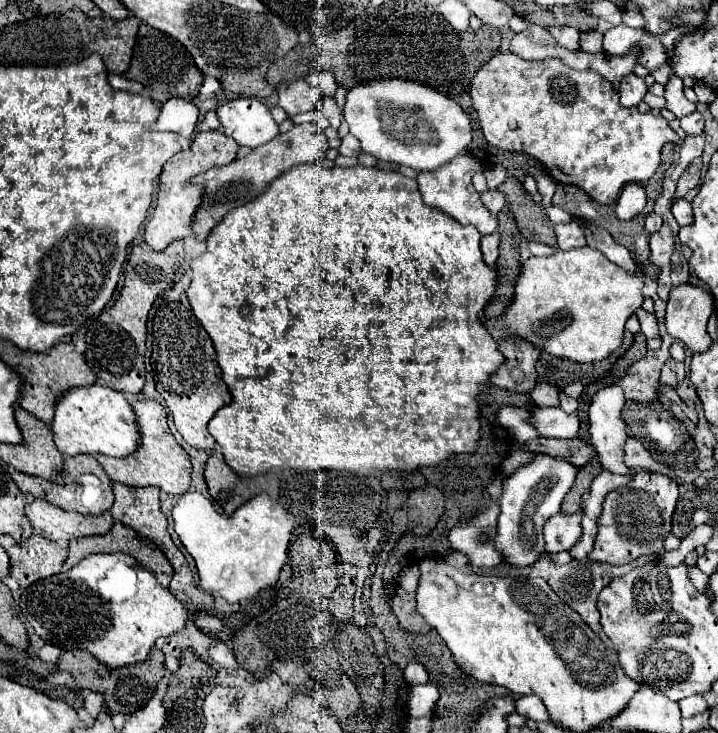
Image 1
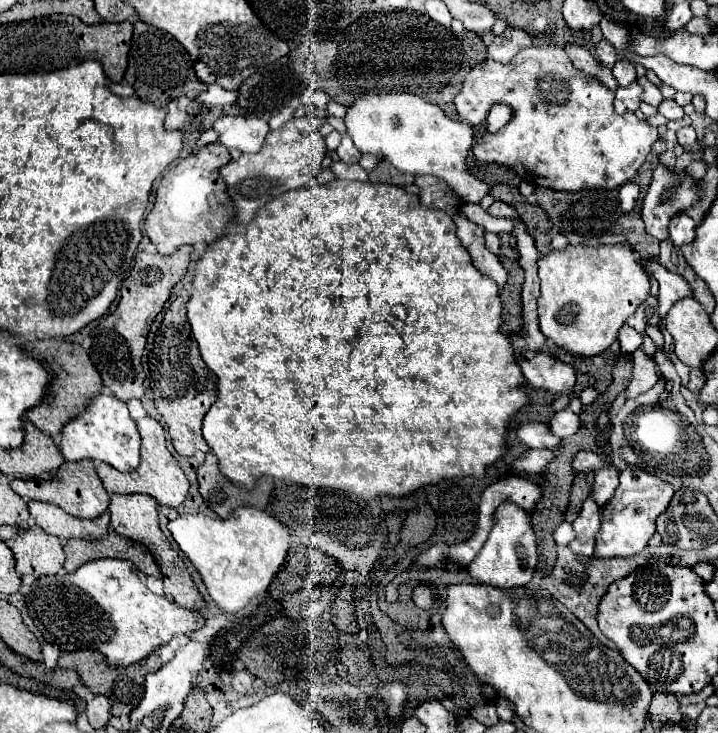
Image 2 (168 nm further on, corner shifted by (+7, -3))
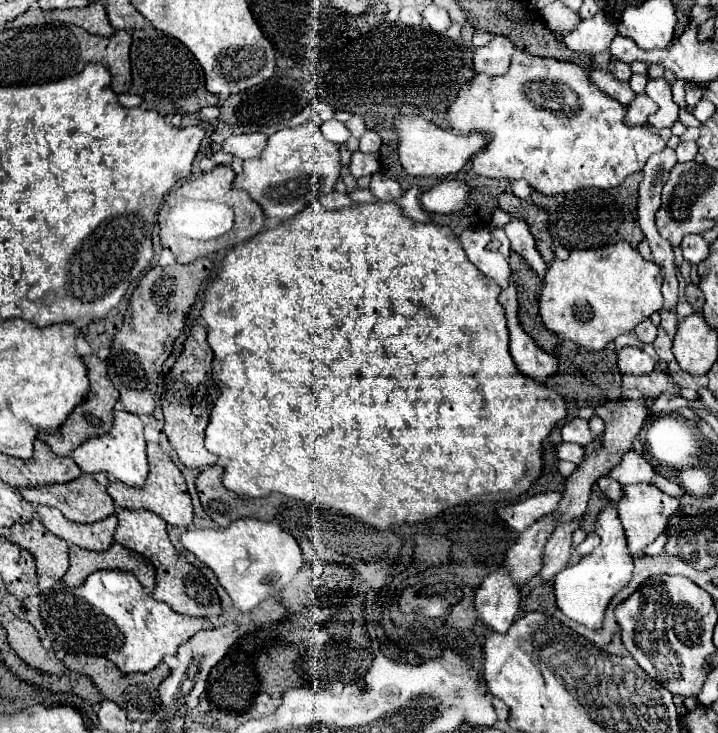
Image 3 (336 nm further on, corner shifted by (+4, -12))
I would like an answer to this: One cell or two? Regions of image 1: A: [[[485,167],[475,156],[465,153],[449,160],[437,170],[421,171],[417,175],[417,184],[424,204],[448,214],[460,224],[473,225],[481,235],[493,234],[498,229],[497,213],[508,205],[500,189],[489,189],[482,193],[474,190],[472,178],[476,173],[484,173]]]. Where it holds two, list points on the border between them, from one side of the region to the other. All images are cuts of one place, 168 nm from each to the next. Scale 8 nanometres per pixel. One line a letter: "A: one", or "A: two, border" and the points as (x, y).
A: two, border (480, 193), (479, 200), (495, 215)

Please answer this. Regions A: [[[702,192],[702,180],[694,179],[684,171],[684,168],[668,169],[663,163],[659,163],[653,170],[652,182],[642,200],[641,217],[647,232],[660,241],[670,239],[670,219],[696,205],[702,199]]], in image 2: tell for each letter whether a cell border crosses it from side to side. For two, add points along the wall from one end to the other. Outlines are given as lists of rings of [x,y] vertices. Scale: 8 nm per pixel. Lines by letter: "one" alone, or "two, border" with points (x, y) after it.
A: one

